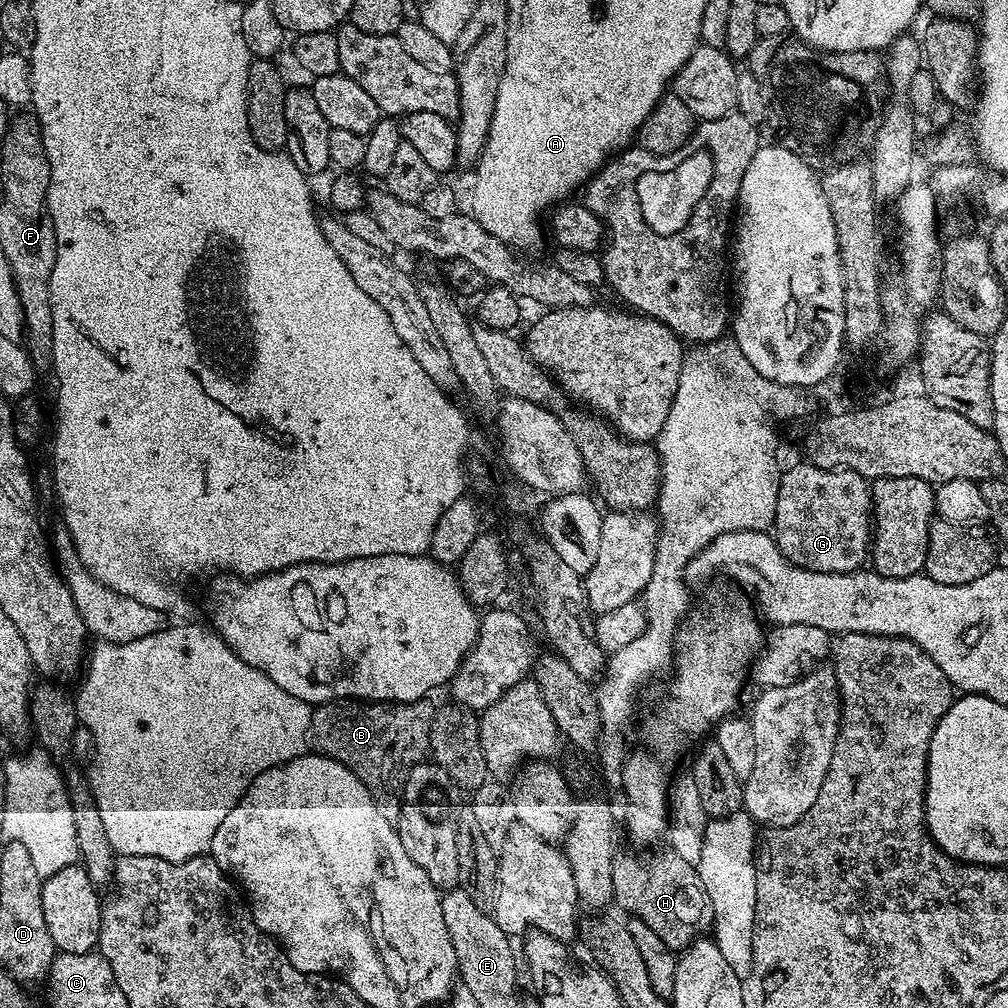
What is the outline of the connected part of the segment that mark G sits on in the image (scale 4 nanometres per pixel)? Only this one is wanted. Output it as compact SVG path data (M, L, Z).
M810 462L785 467L780 473L774 539L784 555L795 568L814 572L846 574L858 572L865 567L870 556L870 541L874 535L872 515L872 489L862 474L849 468L819 468Z

